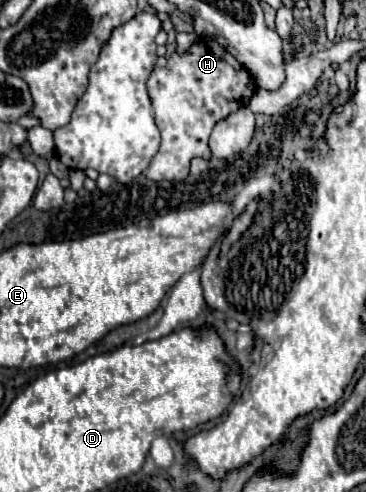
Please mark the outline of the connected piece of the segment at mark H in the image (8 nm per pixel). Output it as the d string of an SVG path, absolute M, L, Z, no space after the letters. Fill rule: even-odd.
M203 38L185 56L177 52L163 68L155 68L147 80L147 90L155 110L155 122L161 132L161 146L147 168L149 180L183 180L189 174L193 156L211 158L207 140L215 122L245 106L253 94L251 74L217 42Z

